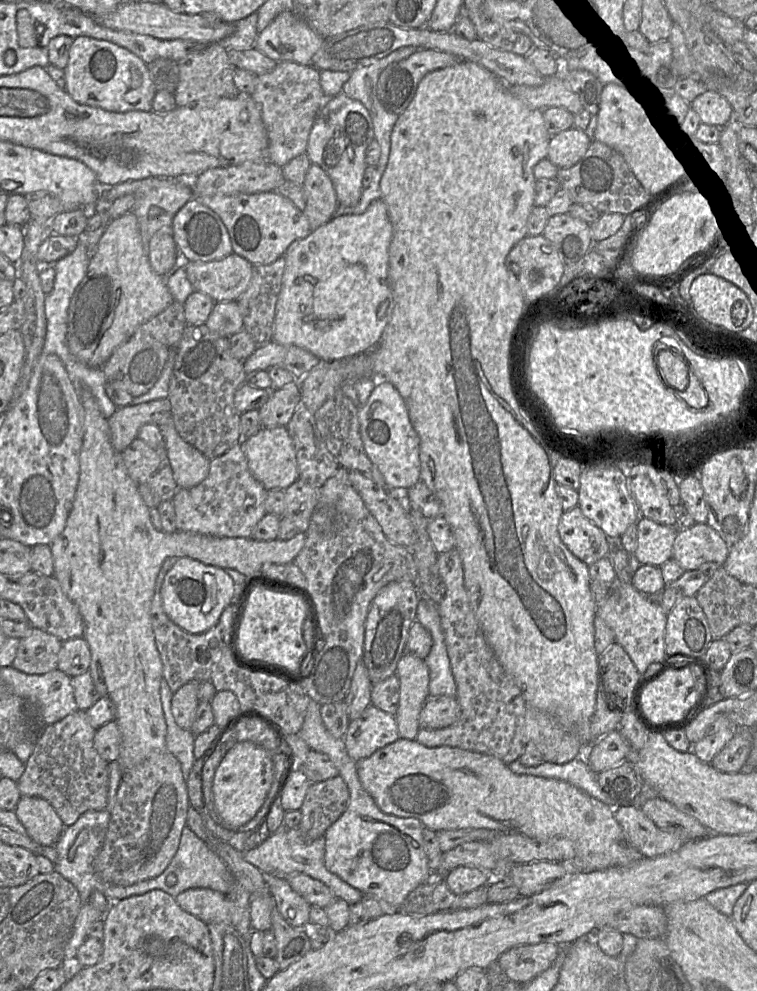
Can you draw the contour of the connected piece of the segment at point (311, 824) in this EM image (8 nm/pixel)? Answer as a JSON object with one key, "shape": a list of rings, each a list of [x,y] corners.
{"shape":[[[340,775],[321,782],[311,783],[300,808],[301,820],[298,830],[304,841],[312,842],[324,836],[326,830],[338,820],[348,805],[349,789]]]}

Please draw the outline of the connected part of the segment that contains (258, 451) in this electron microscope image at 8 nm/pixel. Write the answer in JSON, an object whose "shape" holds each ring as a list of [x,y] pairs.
{"shape":[[[262,427],[256,434],[249,438],[242,438],[240,442],[251,474],[266,490],[285,490],[299,478],[295,448],[287,427]]]}

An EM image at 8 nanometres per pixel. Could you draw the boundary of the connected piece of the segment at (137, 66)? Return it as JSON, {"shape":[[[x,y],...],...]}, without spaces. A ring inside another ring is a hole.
{"shape":[[[80,36],[73,40],[64,69],[67,93],[77,102],[108,111],[150,111],[157,92],[148,65],[137,55],[112,42]]]}

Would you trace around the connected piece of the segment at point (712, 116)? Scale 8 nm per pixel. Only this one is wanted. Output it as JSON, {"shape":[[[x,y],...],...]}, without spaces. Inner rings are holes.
{"shape":[[[706,89],[692,101],[703,123],[726,126],[734,120],[731,104],[718,92]]]}

